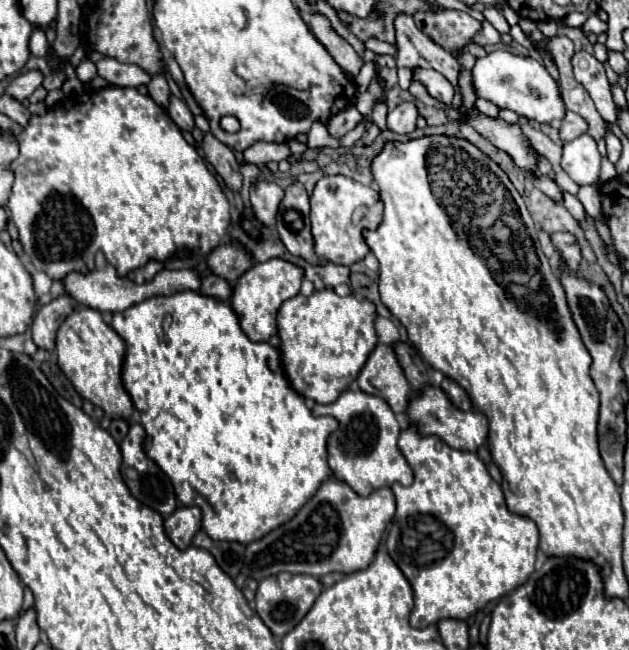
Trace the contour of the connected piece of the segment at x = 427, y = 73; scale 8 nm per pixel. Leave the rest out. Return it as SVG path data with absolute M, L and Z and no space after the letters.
M415 69L413 77L425 83L425 87L427 87L427 91L429 91L431 97L435 97L437 101L441 101L445 105L451 103L455 91L453 91L451 83L441 73L437 73L433 69Z

